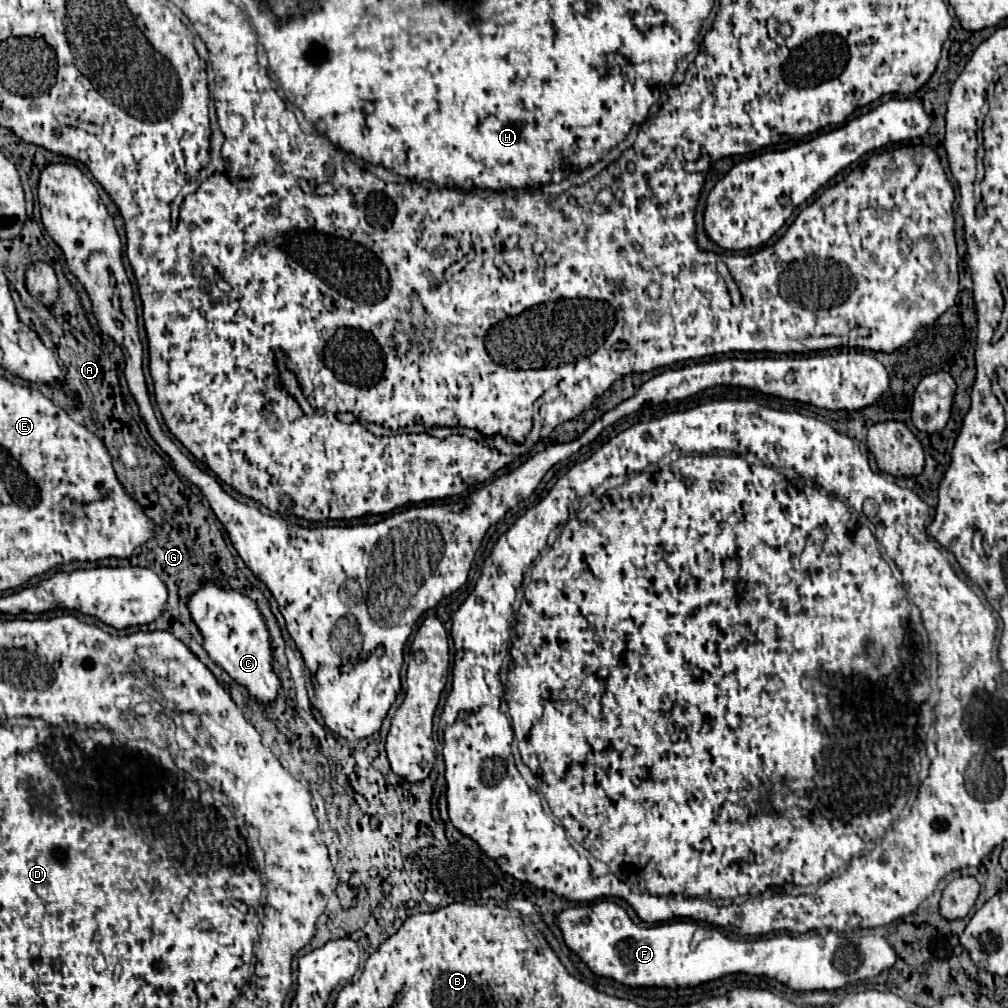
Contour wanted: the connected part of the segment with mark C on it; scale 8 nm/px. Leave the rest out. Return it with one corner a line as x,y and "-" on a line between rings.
206,581
188,597
188,609
192,623
202,633
204,649
210,659
216,661
238,685
246,687
258,703
272,703
278,697
280,679
274,673
272,637
258,603
236,589
218,587
214,581

